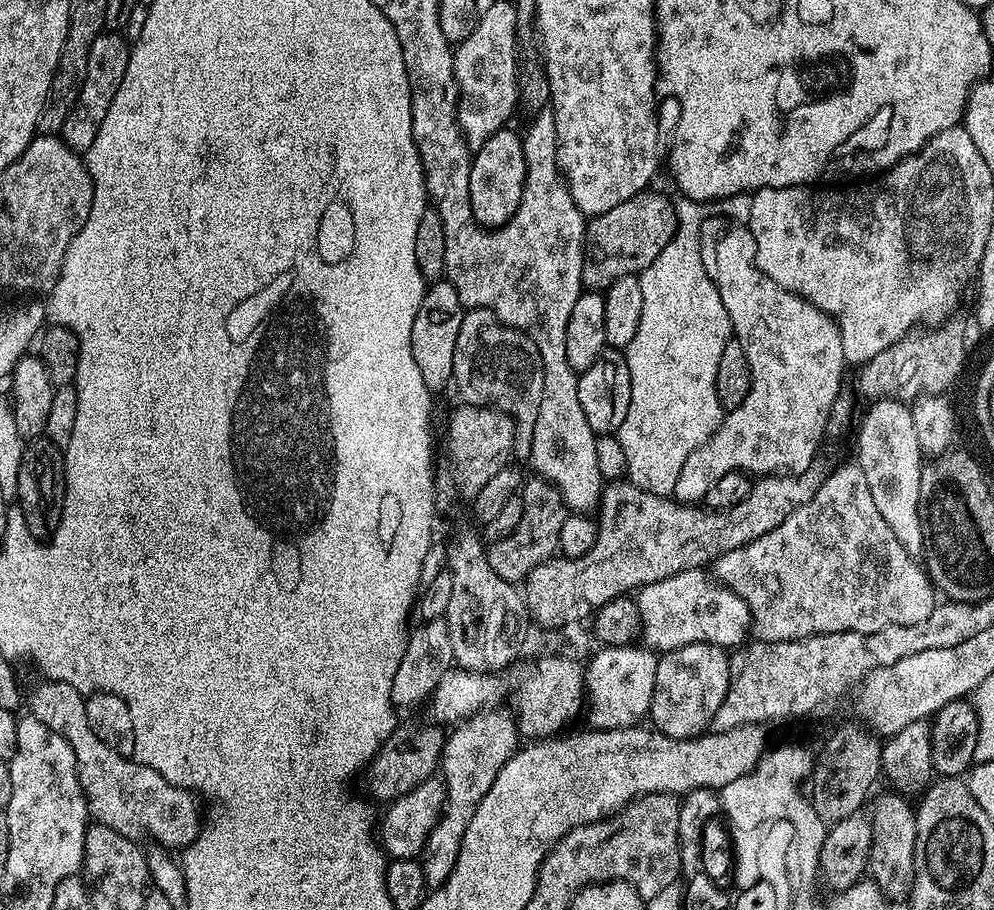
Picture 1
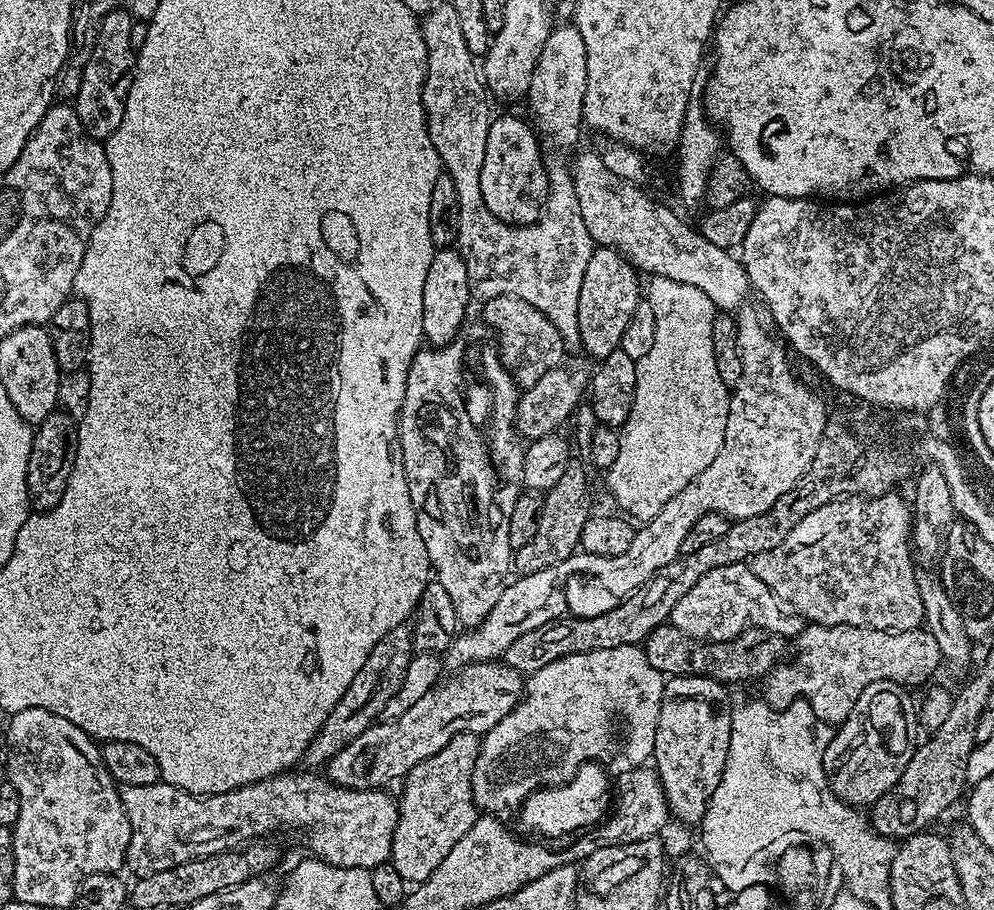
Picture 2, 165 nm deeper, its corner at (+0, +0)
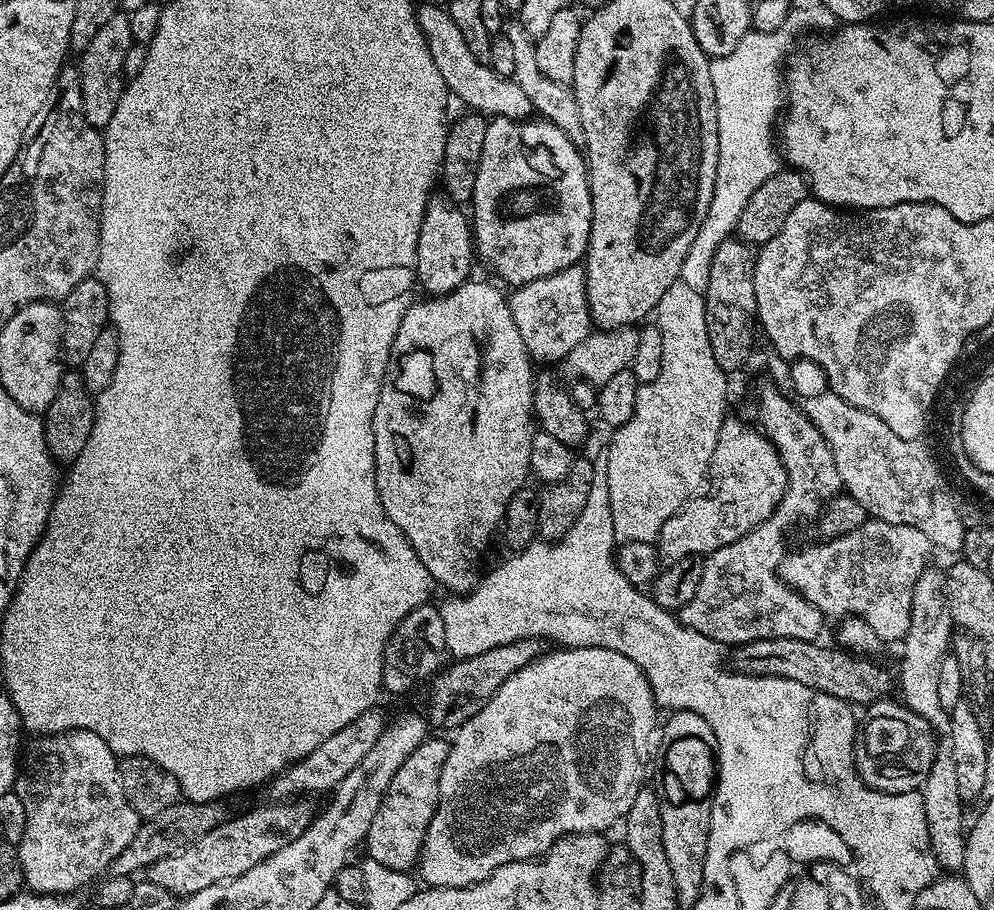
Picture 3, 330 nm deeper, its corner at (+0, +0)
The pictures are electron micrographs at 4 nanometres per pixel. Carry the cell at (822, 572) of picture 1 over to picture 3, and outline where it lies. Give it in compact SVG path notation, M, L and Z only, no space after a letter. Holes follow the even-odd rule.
M869 518L858 530L812 544L801 552L789 551L780 563L779 577L825 617L860 616L881 642L903 641L910 630L912 599L918 578L929 567L930 545L922 530Z

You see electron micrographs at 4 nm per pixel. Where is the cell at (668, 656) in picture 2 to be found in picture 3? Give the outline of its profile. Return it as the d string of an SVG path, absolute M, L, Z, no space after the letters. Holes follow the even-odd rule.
M772 638L755 640L749 644L733 647L730 652L730 664L735 671L744 672L748 676L777 676L790 678L794 682L802 682L802 686L810 686L819 692L830 694L834 698L844 700L853 706L867 706L879 700L891 697L894 692L894 676L887 672L880 664L875 664L875 659L861 658L851 651L839 646L827 648L816 640L795 640L794 638Z

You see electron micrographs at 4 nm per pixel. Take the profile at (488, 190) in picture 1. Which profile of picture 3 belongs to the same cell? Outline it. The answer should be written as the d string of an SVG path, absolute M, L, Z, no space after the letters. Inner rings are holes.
M501 116L488 120L486 138L482 142L482 158L478 162L478 174L474 178L474 194L470 201L470 223L475 251L508 283L508 286L519 286L534 282L538 278L552 276L556 272L564 272L567 268L579 265L585 259L592 225L592 195L588 189L588 166L581 149L558 126L543 118L527 120L507 120Z

